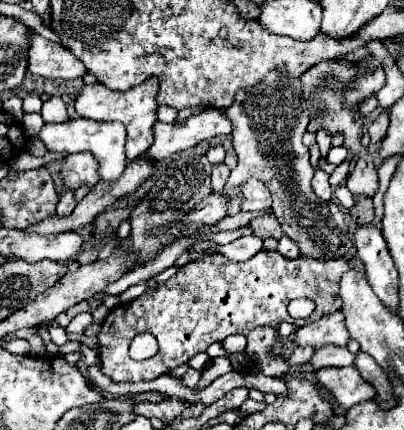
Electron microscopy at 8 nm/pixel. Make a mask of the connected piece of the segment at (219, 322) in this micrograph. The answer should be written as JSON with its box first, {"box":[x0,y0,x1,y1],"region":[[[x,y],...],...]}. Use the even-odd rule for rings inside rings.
{"box":[99,250,365,382],"region":[[[261,250],[247,262],[231,262],[223,254],[209,254],[199,258],[199,262],[189,262],[177,270],[175,276],[171,276],[167,282],[159,284],[157,290],[147,290],[143,296],[129,304],[121,304],[113,308],[107,318],[101,324],[99,332],[99,356],[101,356],[101,372],[107,374],[115,382],[139,382],[139,380],[155,380],[161,374],[171,372],[177,366],[183,366],[189,362],[199,352],[205,352],[213,342],[223,342],[231,334],[243,334],[247,336],[253,328],[257,326],[271,326],[279,330],[281,322],[291,322],[295,326],[305,326],[311,320],[319,320],[321,314],[331,314],[341,308],[341,298],[339,298],[339,280],[347,270],[363,270],[365,266],[359,258],[347,260],[315,260],[315,258],[295,258],[289,260],[281,256],[279,252],[267,252]],[[307,296],[315,300],[315,310],[311,318],[307,320],[293,320],[287,314],[287,304],[293,298]],[[139,332],[151,332],[157,338],[159,344],[159,354],[137,362],[129,358],[129,342],[139,334]]]}

